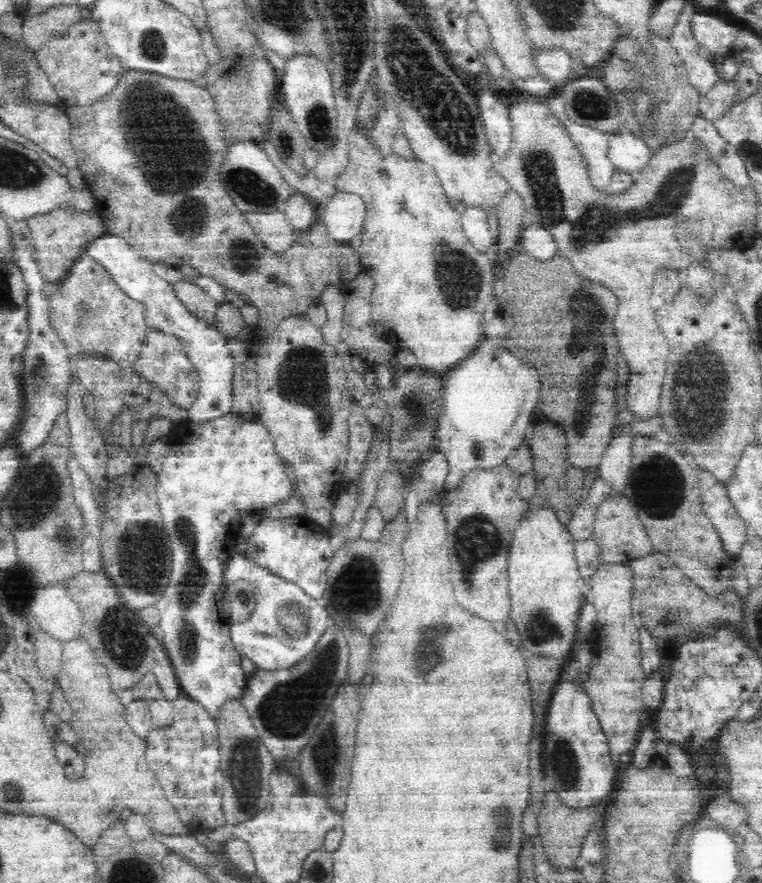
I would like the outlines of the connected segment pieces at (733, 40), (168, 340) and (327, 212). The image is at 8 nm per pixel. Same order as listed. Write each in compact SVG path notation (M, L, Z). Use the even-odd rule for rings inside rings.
M707 12L697 14L693 20L693 29L699 44L705 46L716 58L734 54L743 31L738 24L722 20L721 15L711 15Z
M151 328L148 334L146 344L142 348L138 364L134 369L142 377L156 383L173 404L188 409L197 397L201 386L196 368L186 353L186 346L178 337L164 336L164 334L151 330Z
M338 191L325 204L322 223L336 240L348 242L362 232L365 202L360 195Z

